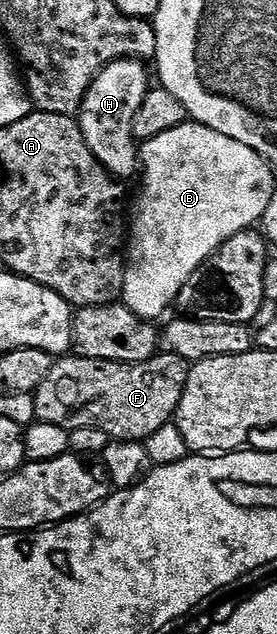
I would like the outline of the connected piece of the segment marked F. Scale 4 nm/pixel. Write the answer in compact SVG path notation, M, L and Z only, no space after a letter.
M158 353L142 363L108 363L98 359L69 358L58 358L47 373L43 385L39 385L39 389L33 392L36 422L59 425L68 432L80 427L94 427L107 433L110 440L143 441L151 437L155 429L163 429L163 425L170 423L177 414L177 406L185 392L191 370L190 364L183 357L168 353Z

